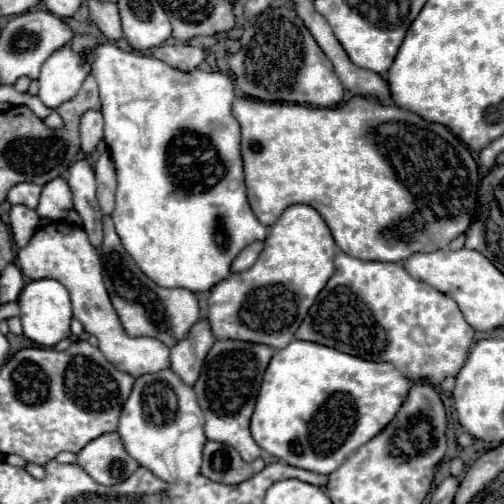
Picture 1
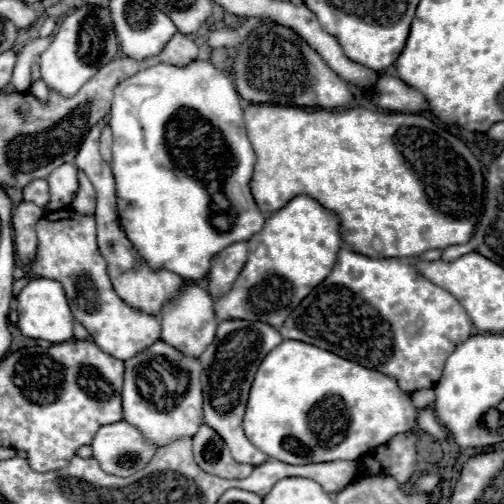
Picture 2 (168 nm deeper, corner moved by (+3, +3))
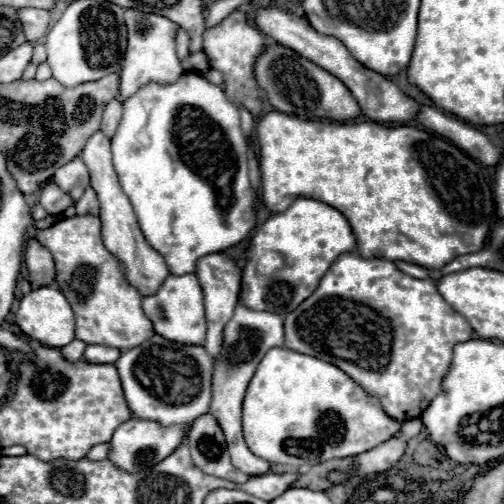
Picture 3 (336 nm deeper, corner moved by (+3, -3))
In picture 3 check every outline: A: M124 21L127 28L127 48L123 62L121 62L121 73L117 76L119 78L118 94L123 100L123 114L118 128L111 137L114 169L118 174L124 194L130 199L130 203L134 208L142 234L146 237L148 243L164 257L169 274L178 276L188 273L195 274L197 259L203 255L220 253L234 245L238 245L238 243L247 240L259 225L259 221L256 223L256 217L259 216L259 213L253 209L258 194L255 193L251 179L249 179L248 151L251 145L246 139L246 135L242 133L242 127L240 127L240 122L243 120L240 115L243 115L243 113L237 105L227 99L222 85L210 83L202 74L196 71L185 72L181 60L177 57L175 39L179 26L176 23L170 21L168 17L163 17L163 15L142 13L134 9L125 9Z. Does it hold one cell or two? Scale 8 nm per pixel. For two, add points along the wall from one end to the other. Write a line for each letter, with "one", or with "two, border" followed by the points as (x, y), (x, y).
A: two, border (185, 72), (173, 82), (148, 82), (123, 100)

